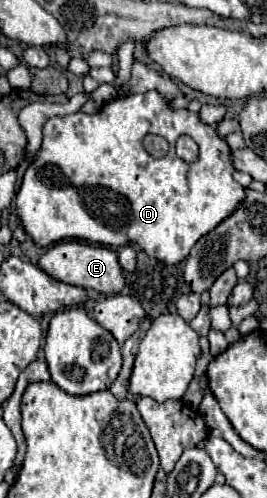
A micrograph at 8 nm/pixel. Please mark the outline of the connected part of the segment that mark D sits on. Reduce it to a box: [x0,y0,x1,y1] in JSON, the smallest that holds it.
[16,91,244,265]

